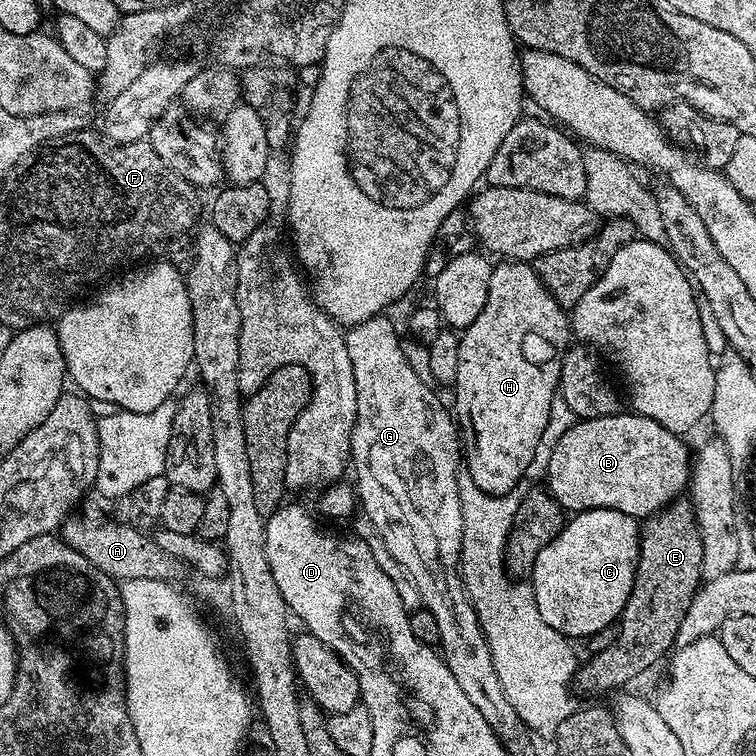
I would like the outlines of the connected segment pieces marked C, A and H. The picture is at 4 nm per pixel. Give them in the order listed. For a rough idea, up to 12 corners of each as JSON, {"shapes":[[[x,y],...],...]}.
{"shapes":[[[577,512],[538,554],[546,626],[592,636],[623,617],[637,517]],[[77,511],[59,535],[102,574],[171,581],[151,535]],[[497,263],[460,336],[478,490],[515,492],[558,395],[569,313]]]}

